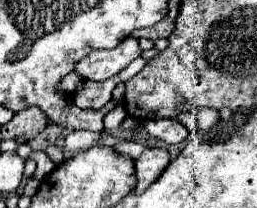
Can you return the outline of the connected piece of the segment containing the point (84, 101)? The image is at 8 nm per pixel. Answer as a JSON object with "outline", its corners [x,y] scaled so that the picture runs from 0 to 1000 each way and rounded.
{"outline":[[[525,284],[518,293],[525,322],[494,322],[471,351],[455,351],[447,370],[416,380],[416,389],[315,389],[300,409],[300,438],[284,447],[284,495],[300,514],[346,514],[346,524],[393,524],[409,495],[432,486],[432,438],[463,409],[502,389],[518,361],[533,361],[556,322],[564,322],[564,284]]]}

